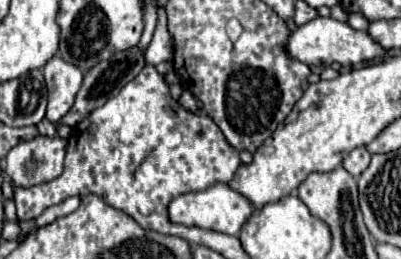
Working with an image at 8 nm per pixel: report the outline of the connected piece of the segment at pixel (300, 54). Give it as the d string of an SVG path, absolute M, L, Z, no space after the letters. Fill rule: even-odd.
M316 17L304 25L300 25L296 31L290 33L286 39L286 55L290 59L302 61L306 65L332 65L334 61L340 65L356 65L368 59L376 59L384 53L384 49L374 43L366 31L354 31L348 23L340 23L332 17Z

